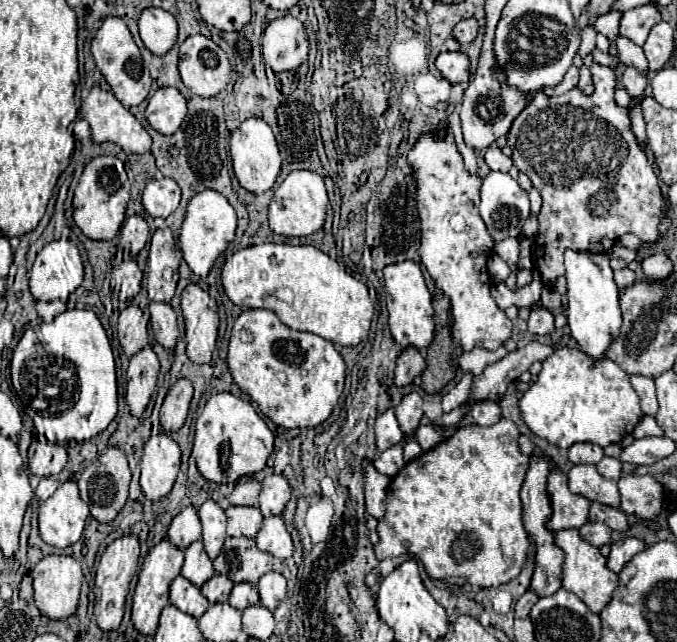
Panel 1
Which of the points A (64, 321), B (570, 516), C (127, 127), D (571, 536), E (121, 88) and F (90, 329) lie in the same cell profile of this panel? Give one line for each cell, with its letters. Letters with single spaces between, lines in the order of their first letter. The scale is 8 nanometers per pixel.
A F
B
C
D
E

